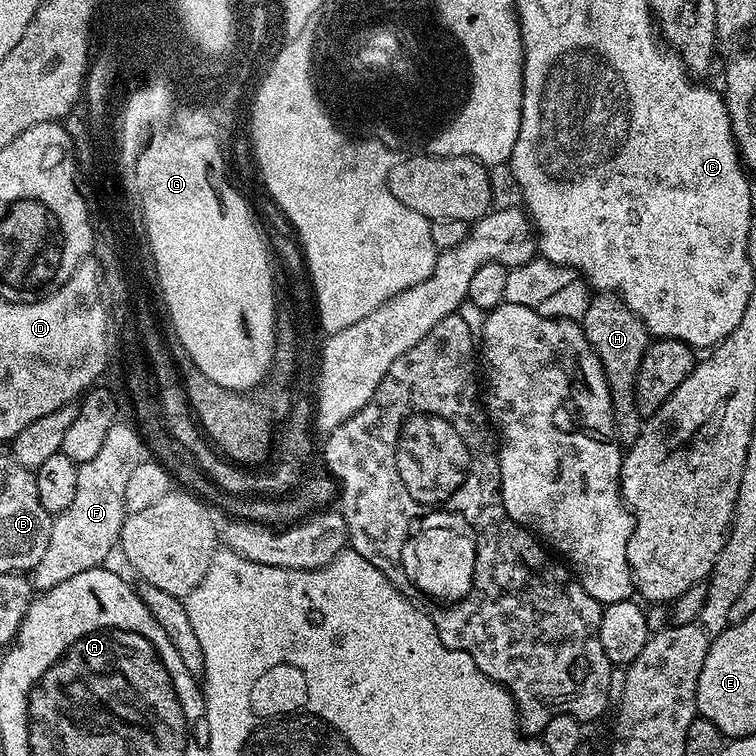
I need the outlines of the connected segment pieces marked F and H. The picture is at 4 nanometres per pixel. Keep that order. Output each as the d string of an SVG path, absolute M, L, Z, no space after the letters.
M118 422L110 426L97 457L79 465L78 491L66 510L55 513L46 554L42 554L38 566L30 573L37 593L49 592L60 582L66 582L66 578L74 578L74 574L101 567L107 561L104 559L117 551L126 515L126 485L134 466L146 456L146 445L139 431L129 424Z
M596 294L591 297L591 304L586 310L582 327L594 354L598 354L602 370L606 374L616 438L621 445L630 446L644 429L645 417L638 414L634 390L638 378L638 366L642 366L642 358L650 343L646 326L624 305L619 296Z

